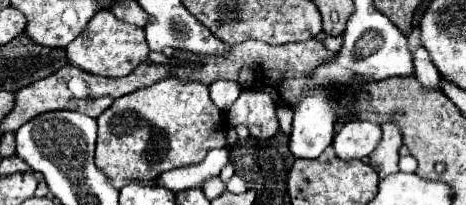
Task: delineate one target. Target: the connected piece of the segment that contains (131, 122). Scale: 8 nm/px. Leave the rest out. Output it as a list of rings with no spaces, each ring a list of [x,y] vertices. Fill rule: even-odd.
[[[175,75],[115,99],[113,105],[97,117],[97,123],[99,133],[97,133],[95,165],[103,173],[107,173],[107,177],[113,181],[113,185],[117,185],[117,189],[121,189],[129,179],[141,185],[153,185],[153,177],[157,177],[159,173],[181,165],[199,163],[205,159],[207,151],[227,145],[225,117],[223,111],[211,101],[209,87],[201,81],[185,81]]]

